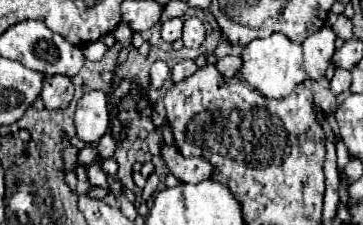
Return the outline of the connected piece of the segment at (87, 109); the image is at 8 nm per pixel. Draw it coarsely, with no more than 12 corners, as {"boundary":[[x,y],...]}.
{"boundary":[[88,92],[76,106],[76,134],[100,140],[110,126],[104,92]]}

